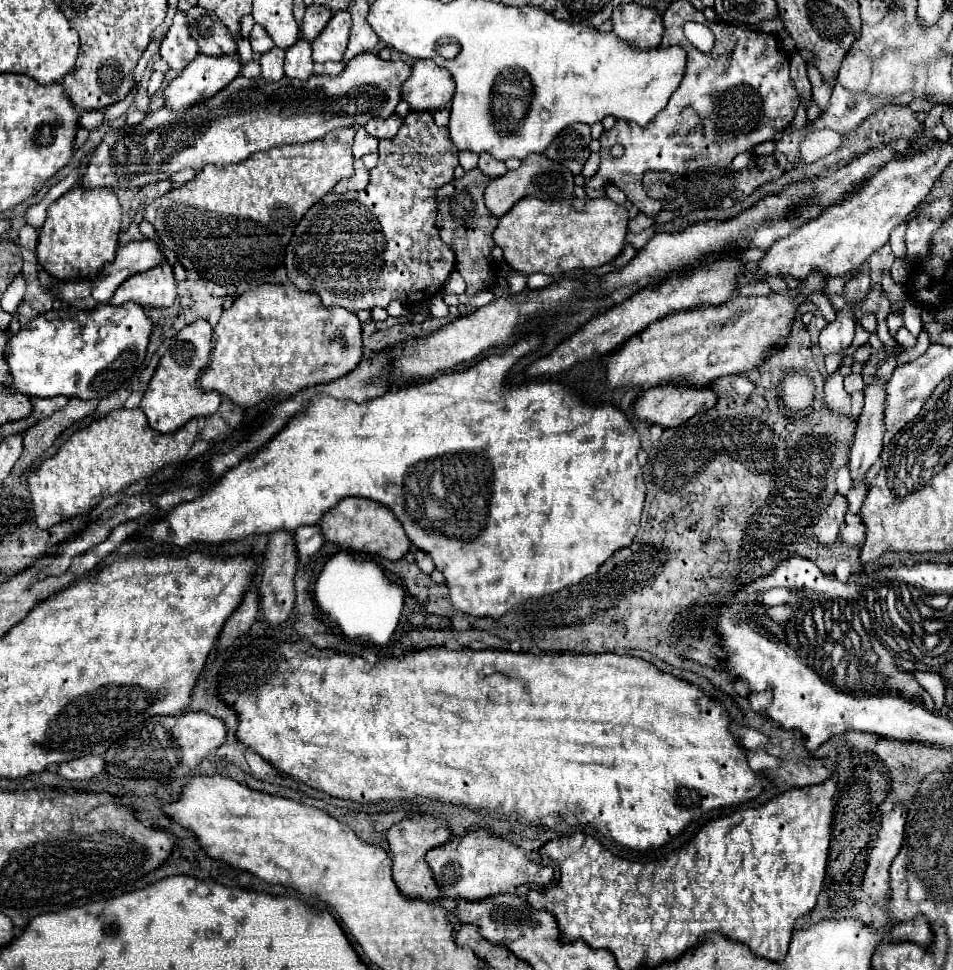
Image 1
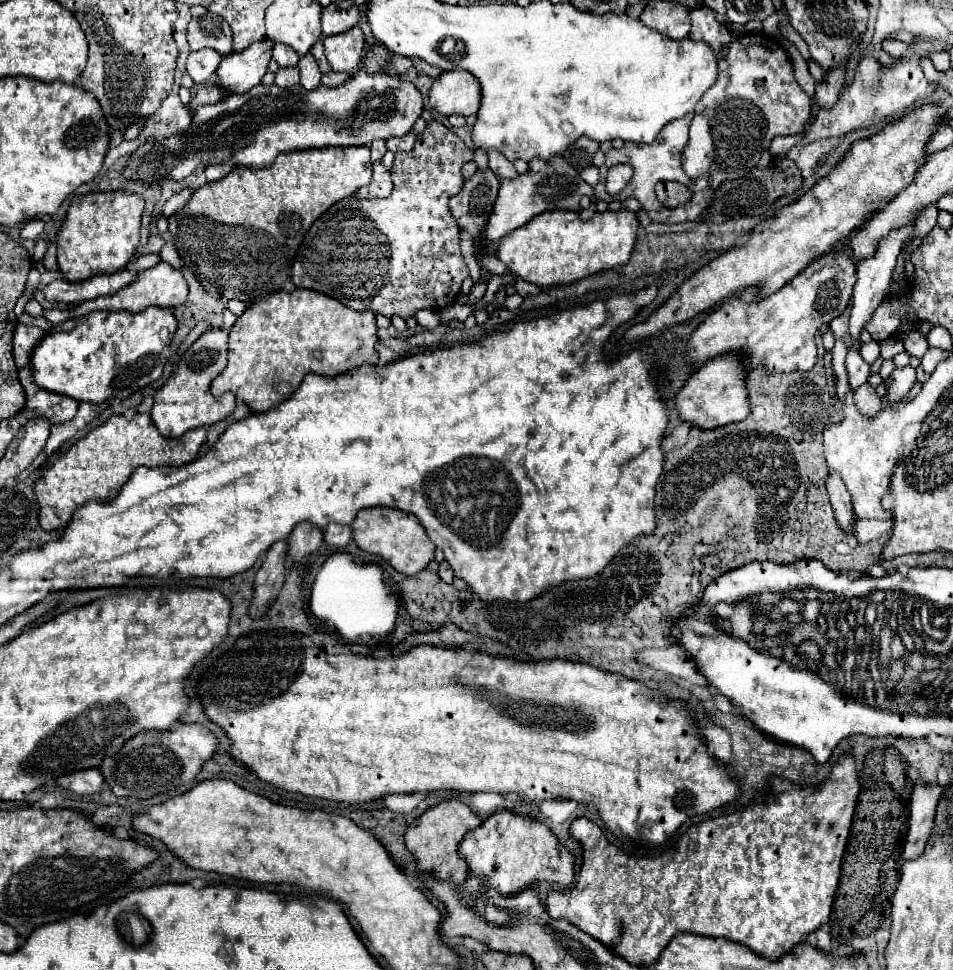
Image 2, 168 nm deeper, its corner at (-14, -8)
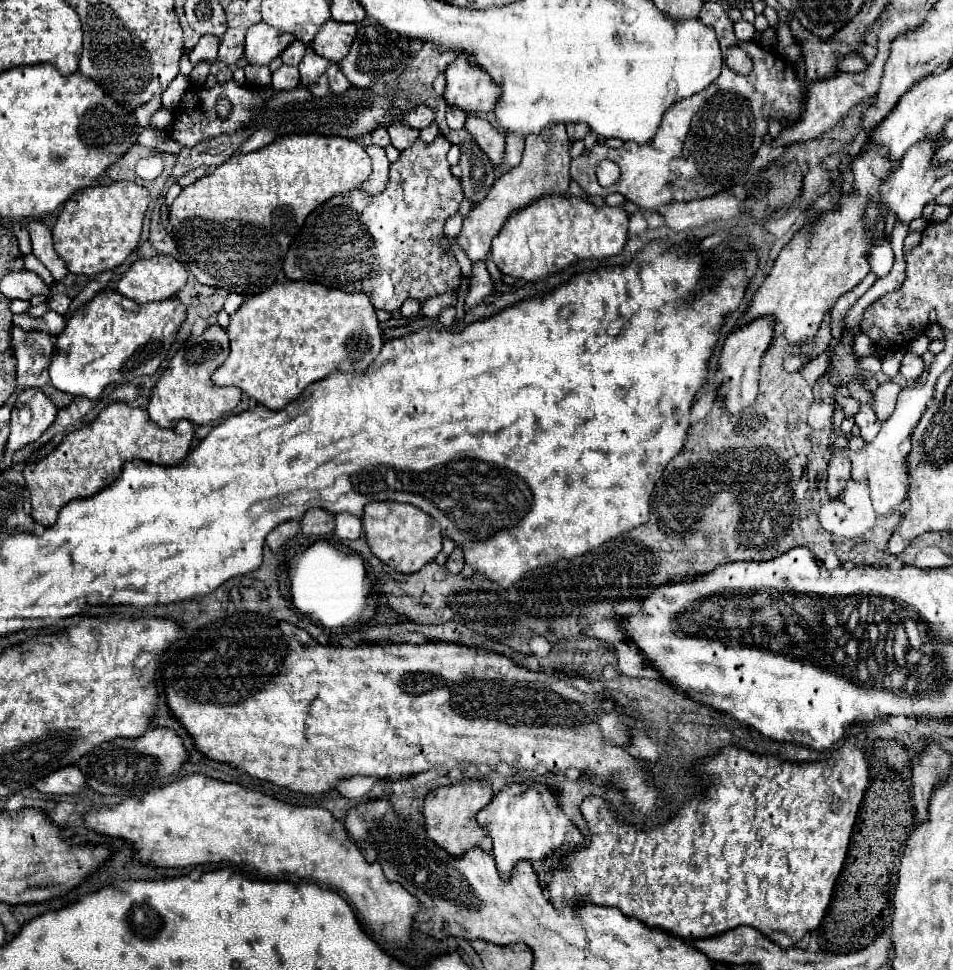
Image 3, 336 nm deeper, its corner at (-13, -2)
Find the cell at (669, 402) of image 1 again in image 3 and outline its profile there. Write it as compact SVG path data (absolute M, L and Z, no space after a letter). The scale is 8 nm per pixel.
M762 318L762 320L754 320L738 330L734 330L718 356L718 370L722 372L722 384L720 388L726 388L726 392L720 396L722 398L722 406L726 412L730 414L738 414L744 408L748 408L758 394L758 376L760 376L760 358L766 352L766 348L770 346L772 340L772 332L774 332L774 320L772 318Z

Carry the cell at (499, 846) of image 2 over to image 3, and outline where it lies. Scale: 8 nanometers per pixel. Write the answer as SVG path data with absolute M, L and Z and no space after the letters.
M512 784L502 788L492 802L478 814L478 824L490 834L494 842L494 860L500 876L506 880L520 860L544 860L552 852L568 846L574 850L584 842L580 830L558 810L554 790L544 784Z

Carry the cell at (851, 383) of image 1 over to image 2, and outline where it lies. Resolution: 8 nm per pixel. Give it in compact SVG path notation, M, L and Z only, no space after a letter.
M871 384L859 386L859 390L853 392L853 398L863 416L875 416L883 408L883 400L875 394L875 388Z

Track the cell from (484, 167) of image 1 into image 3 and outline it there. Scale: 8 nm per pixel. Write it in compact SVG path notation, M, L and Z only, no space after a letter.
M468 116L466 126L464 126L476 140L476 144L486 152L486 156L500 166L504 162L504 150L506 150L506 136L498 130L492 128L490 122L476 118L476 116Z

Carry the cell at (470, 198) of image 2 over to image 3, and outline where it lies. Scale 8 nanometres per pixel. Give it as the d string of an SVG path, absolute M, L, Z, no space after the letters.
M464 142L462 146L462 158L460 158L460 168L462 168L462 188L464 196L478 204L480 200L486 198L488 190L492 188L496 180L494 164L488 160L488 156L478 148L474 142Z

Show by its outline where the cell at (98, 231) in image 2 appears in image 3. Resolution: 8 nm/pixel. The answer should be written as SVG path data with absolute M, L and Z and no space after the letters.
M110 182L106 186L90 186L80 192L76 192L72 198L66 200L62 214L58 216L54 228L52 228L52 238L54 238L54 248L56 254L66 262L66 268L72 274L84 274L84 276L96 276L106 270L114 270L120 266L138 246L140 242L140 232L142 232L142 218L144 212L150 204L150 194L146 188L142 188L136 182Z

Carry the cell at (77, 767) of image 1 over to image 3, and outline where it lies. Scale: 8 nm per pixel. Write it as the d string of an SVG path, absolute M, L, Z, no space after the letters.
M78 766L60 768L36 782L36 788L46 794L78 794L86 786L86 776L78 772Z

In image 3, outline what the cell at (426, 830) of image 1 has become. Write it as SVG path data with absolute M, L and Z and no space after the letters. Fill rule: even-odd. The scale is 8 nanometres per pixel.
M468 780L468 782L462 782L462 784L432 790L424 800L424 812L422 812L426 834L440 848L444 848L452 858L464 856L470 848L482 848L484 852L490 852L492 850L492 840L478 826L476 814L480 812L480 808L490 804L492 796L494 796L494 792L490 788L490 782L480 782L480 780ZM460 832L462 832L462 836L460 836Z

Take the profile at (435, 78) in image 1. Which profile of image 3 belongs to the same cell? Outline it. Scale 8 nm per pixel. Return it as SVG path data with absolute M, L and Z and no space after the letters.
M458 56L446 68L446 88L444 100L448 106L456 106L470 114L484 114L494 108L498 100L500 88L492 82L492 78L466 60L466 56Z

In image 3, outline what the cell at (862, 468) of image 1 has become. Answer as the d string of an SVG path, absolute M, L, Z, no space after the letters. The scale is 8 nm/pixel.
M906 352L902 364L900 364L900 374L906 378L906 380L916 380L918 378L918 370L924 370L924 362L920 356L914 356L910 352Z

